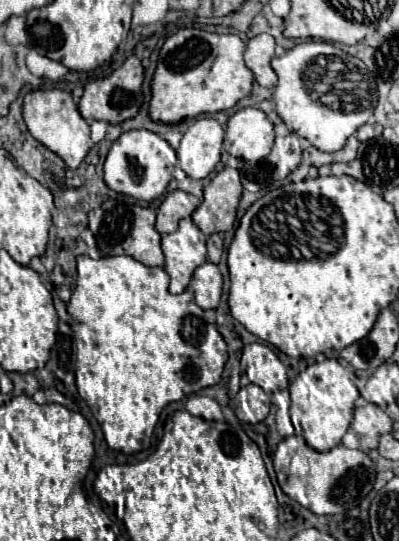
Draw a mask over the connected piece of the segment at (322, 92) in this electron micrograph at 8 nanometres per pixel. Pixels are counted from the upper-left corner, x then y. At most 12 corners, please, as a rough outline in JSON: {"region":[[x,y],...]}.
{"region":[[322,40],[274,58],[278,116],[338,152],[378,102],[366,64]]}

